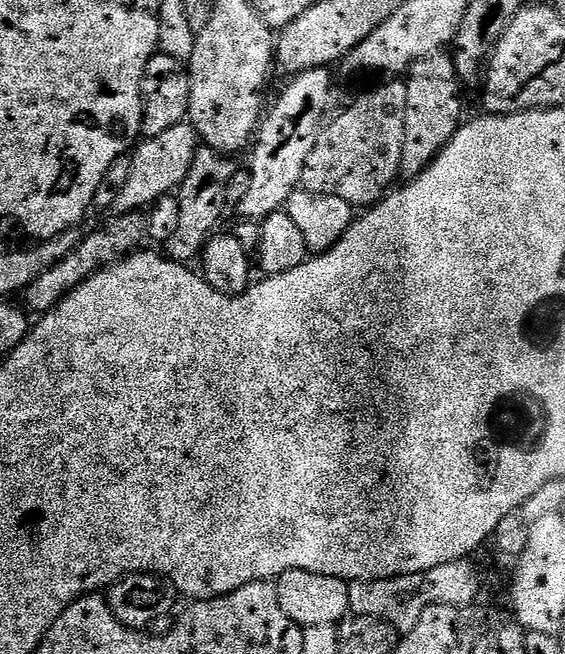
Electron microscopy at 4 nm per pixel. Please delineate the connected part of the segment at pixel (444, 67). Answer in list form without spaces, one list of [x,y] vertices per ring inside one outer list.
[[[433,58],[431,60],[421,60],[416,65],[415,75],[411,77],[412,81],[406,84],[406,106],[408,107],[404,112],[404,141],[402,142],[402,154],[400,155],[399,171],[413,172],[419,174],[427,168],[436,156],[445,148],[452,140],[453,134],[456,133],[460,120],[460,96],[456,93],[458,84],[455,79],[456,66],[451,59],[440,60],[444,58]]]

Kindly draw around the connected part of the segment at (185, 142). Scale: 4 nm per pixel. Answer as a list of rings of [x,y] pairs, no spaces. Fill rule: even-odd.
[[[185,122],[165,130],[163,134],[149,136],[143,142],[135,145],[131,153],[132,169],[116,196],[116,212],[140,212],[151,209],[152,205],[163,196],[175,193],[187,178],[194,162],[197,149],[201,147],[202,141],[196,134],[191,123]]]

